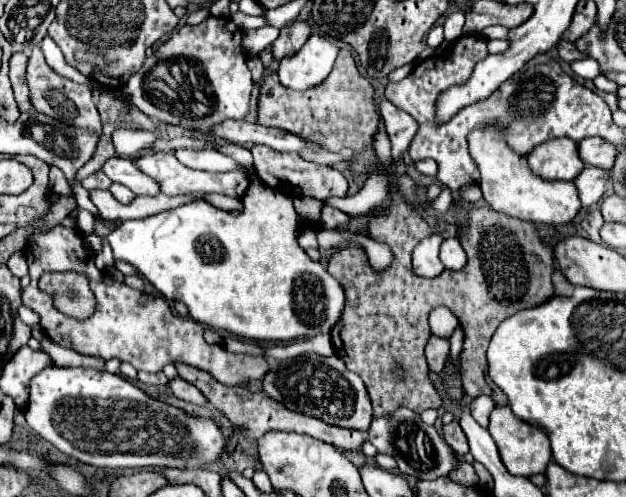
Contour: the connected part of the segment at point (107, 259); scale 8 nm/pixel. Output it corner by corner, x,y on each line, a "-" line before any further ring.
105,242
105,248
99,256
95,256
95,266
99,270
109,270
113,266
113,252
111,252
111,246

